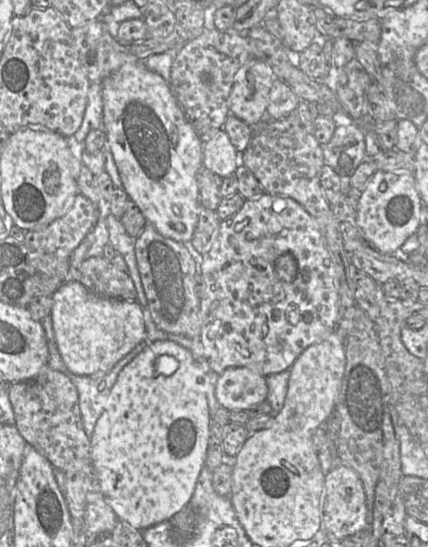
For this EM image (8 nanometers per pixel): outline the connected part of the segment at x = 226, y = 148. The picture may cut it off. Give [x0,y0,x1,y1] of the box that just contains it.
[203,129,240,178]

